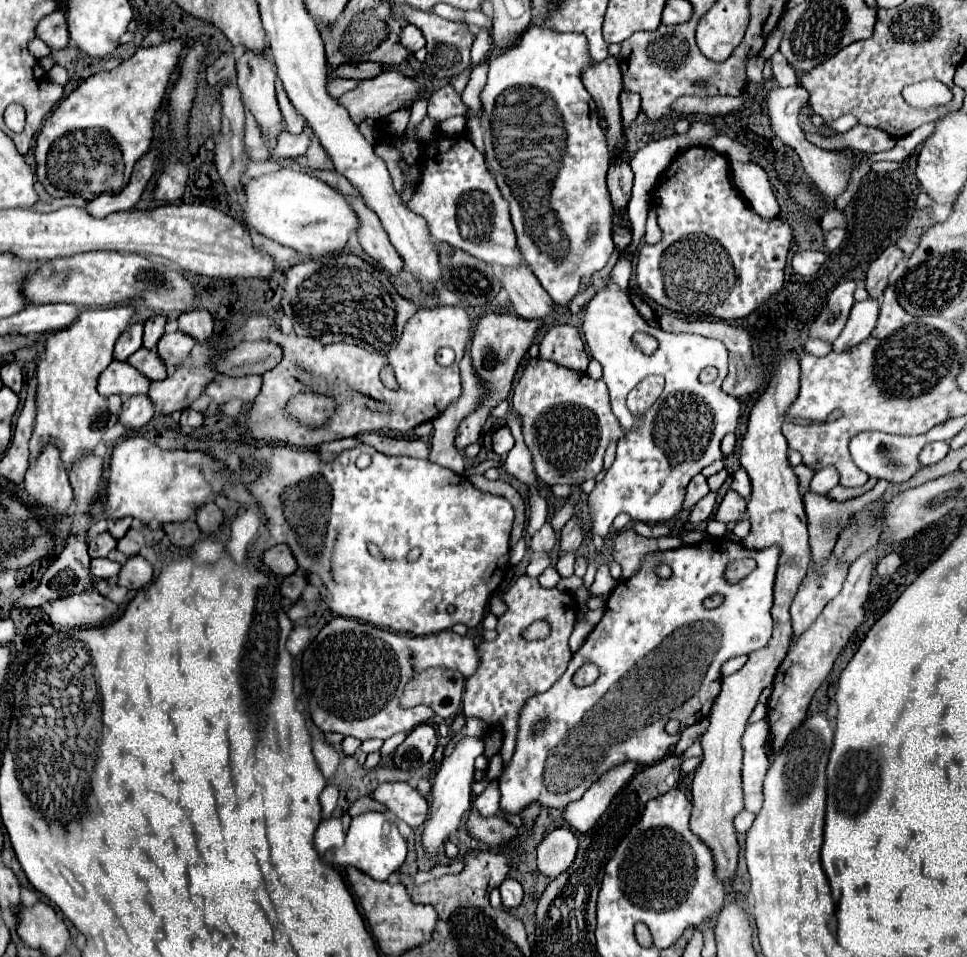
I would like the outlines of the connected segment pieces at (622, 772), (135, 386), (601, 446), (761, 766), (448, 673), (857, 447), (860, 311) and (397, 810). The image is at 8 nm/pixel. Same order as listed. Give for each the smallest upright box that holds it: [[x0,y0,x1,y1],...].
[[561,762,637,836],[97,360,151,396],[511,358,625,486],[743,718,769,814],[401,668,463,718],[849,432,925,482],[833,298,881,352],[371,782,427,828]]

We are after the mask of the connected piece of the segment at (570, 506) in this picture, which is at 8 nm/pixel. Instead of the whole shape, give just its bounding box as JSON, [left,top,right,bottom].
[553,498,575,532]

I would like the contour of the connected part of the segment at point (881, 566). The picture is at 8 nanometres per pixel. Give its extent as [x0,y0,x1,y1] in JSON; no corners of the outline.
[877,552,901,576]

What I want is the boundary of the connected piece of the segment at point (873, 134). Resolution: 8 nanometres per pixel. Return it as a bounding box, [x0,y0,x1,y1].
[807,124,895,154]

